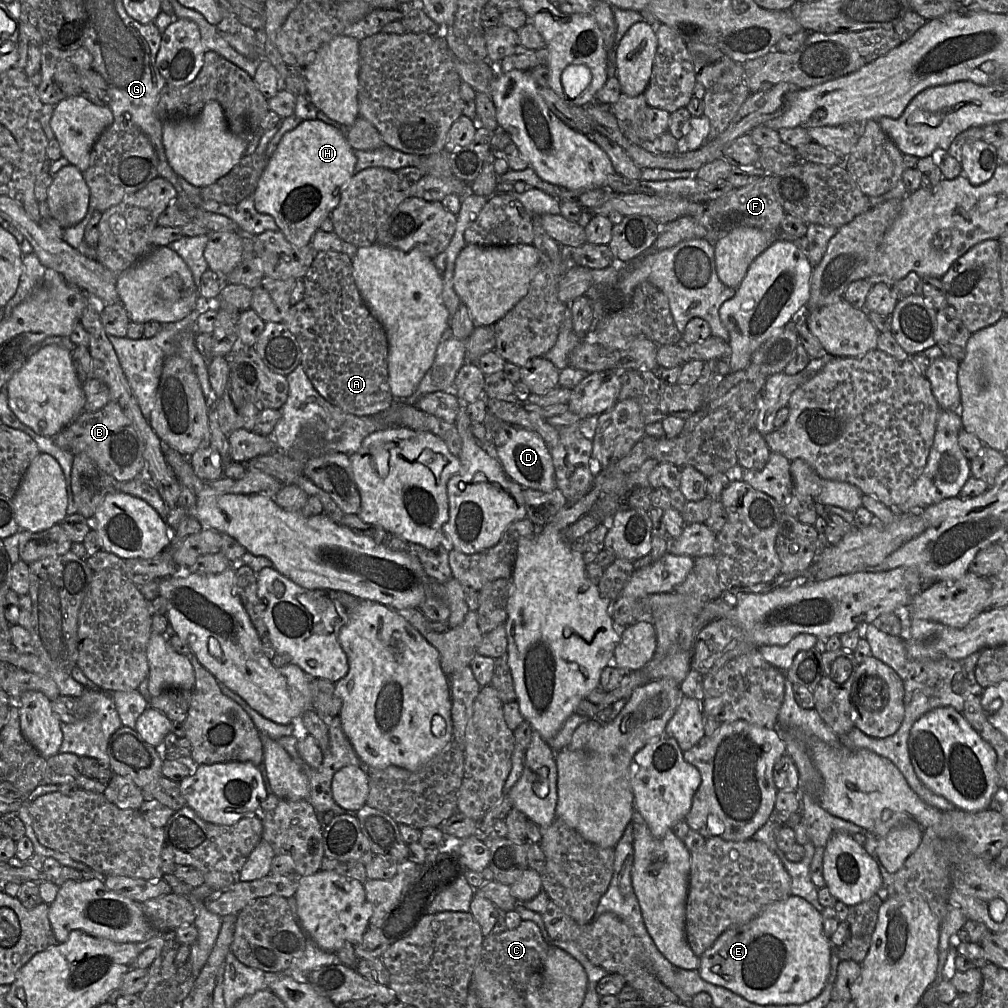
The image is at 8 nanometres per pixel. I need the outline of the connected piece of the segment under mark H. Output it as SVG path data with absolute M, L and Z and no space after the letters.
M303 120L282 137L269 158L253 193L254 207L258 212L270 215L279 231L292 245L307 246L321 223L329 218L331 212L338 206L345 186L355 174L356 162L355 149L342 131L320 120Z

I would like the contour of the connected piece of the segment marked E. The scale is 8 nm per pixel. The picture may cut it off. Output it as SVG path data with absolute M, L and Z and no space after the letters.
M789 895L786 899L775 902L766 906L757 916L747 923L731 927L723 932L700 956L700 965L698 973L700 977L713 985L725 988L734 994L737 994L749 1002L765 1005L801 1005L817 997L823 990L830 974L830 959L832 954L832 944L830 939L823 932L823 921L821 913L816 910L810 903L799 896Z

